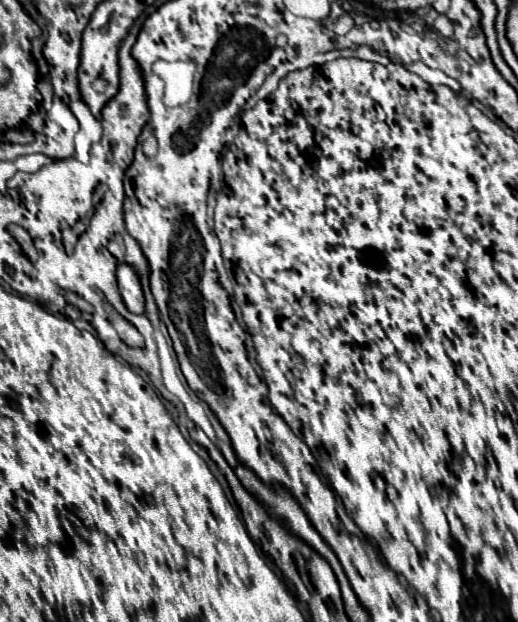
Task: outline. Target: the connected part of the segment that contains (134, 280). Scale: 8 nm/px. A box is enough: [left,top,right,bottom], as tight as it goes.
[117,263,145,313]

